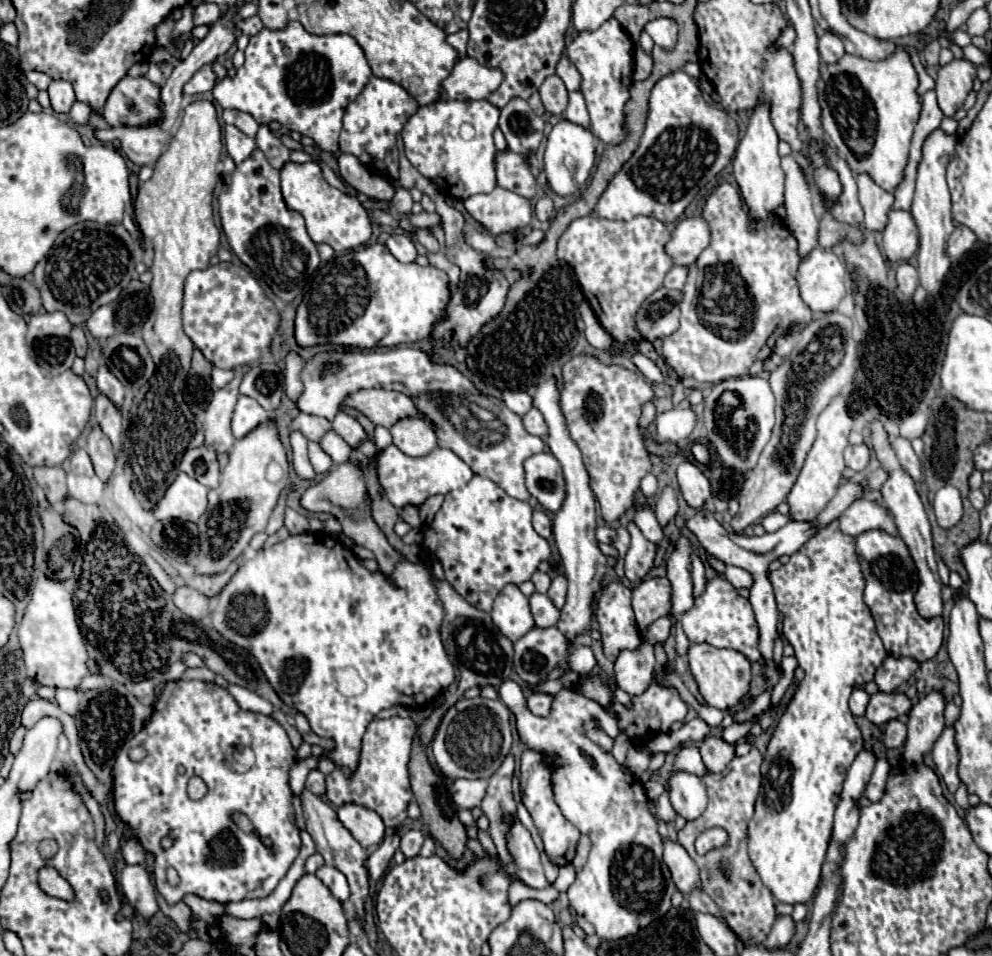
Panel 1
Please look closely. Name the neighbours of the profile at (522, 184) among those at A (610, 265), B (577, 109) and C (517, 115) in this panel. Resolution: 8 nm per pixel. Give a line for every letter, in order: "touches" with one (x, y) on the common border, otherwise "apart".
A: apart
B: apart
C: touches (513, 151)

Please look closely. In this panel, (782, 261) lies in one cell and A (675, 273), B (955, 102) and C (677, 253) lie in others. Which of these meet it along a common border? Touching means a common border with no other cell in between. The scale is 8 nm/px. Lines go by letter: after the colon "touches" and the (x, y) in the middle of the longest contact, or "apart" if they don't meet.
A: touches (686, 278)
B: apart
C: touches (708, 242)

